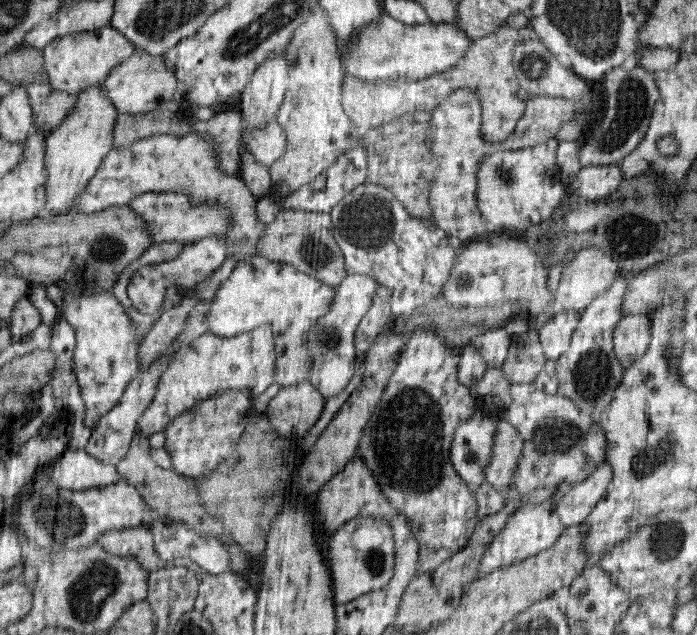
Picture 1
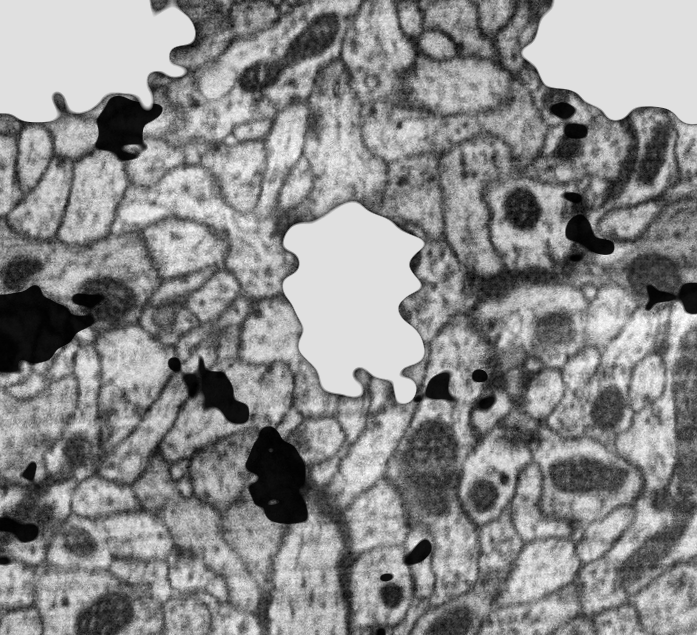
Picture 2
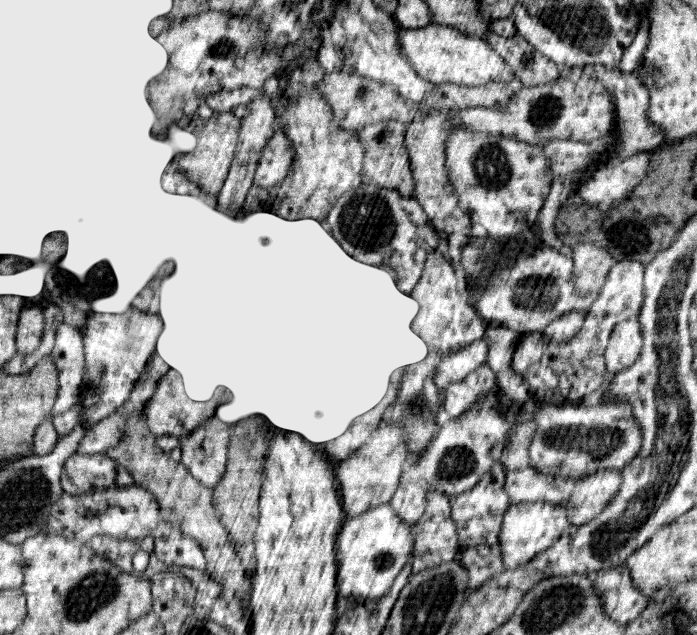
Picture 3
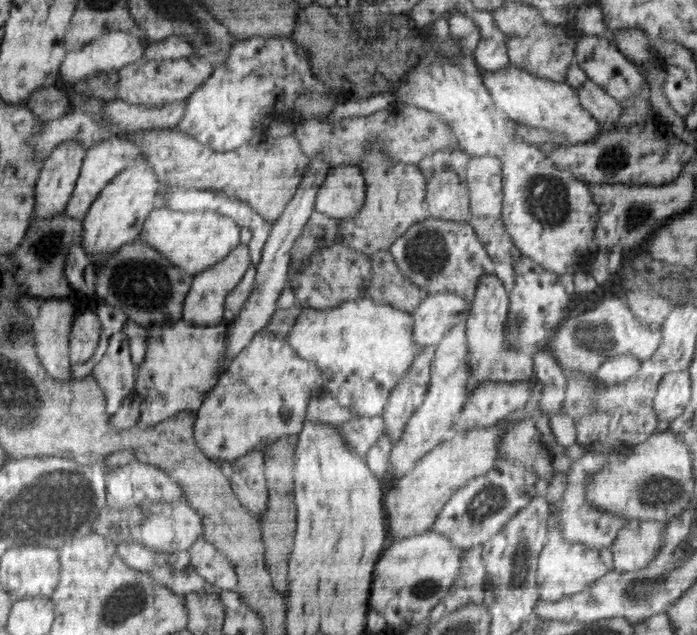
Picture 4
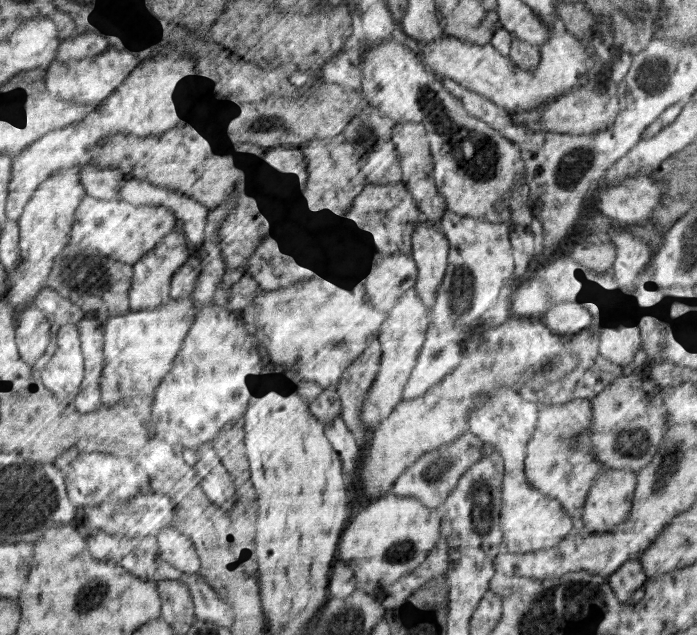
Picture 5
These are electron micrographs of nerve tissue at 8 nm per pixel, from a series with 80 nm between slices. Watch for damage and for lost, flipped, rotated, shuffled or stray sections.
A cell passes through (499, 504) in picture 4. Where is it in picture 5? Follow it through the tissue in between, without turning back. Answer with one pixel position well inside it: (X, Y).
(433, 475)

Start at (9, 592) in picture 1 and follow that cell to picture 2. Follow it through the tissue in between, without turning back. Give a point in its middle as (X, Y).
(15, 633)

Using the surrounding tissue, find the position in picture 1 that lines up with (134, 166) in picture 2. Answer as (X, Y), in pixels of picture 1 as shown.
(109, 140)

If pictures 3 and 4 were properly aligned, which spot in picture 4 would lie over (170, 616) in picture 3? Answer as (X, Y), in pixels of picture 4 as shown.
(200, 631)

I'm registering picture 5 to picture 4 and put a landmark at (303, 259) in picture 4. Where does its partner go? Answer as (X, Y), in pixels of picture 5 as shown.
(244, 237)

